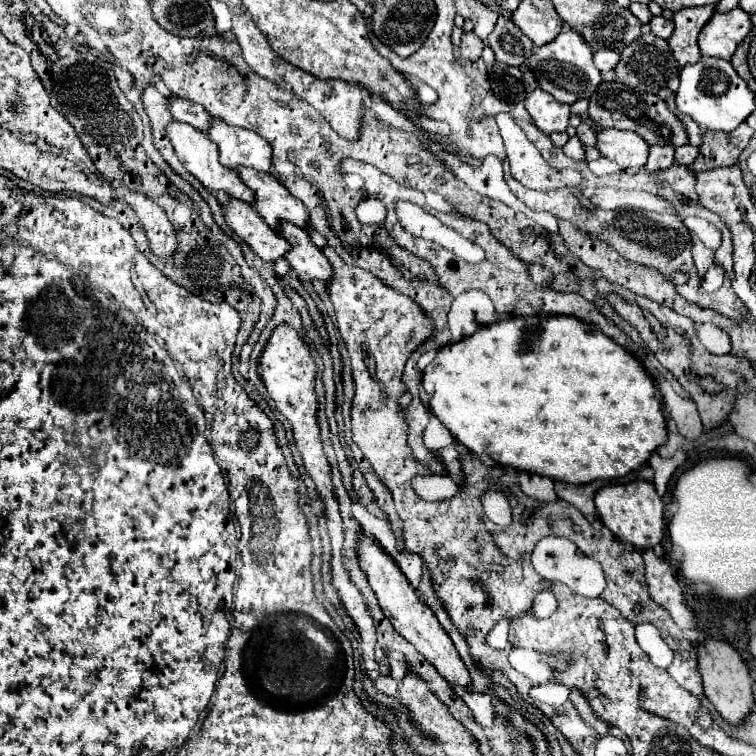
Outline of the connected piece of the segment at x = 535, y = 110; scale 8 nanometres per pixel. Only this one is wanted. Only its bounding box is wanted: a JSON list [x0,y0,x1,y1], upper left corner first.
[525,88,569,134]

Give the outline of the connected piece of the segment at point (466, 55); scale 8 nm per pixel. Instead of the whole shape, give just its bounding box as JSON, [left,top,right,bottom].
[461,32,483,62]

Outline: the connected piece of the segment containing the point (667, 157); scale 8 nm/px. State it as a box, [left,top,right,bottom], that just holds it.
[645,146,675,172]

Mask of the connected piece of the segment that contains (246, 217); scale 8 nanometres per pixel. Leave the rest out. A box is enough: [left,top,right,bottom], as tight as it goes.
[221,196,291,262]

